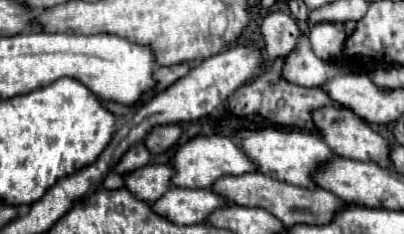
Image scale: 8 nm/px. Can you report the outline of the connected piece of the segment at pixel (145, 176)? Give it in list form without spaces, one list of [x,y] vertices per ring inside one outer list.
[[[146,165],[126,175],[126,189],[132,191],[136,199],[154,203],[172,187],[172,175],[174,169],[170,165]]]

